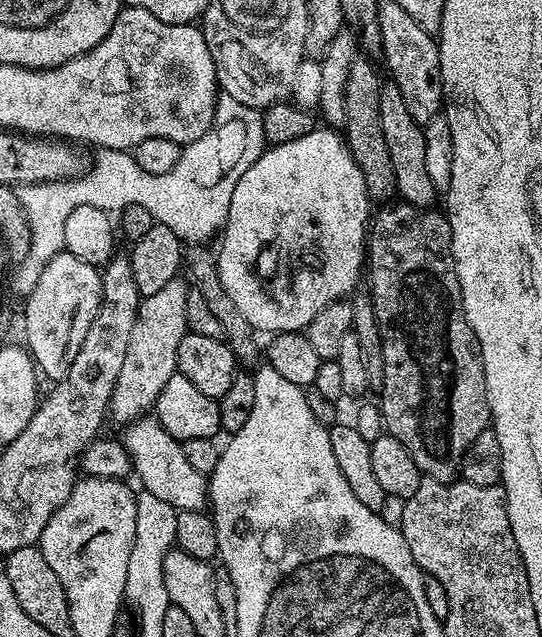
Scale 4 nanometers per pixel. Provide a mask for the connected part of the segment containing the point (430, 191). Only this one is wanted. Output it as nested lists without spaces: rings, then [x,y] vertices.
[[[391,80],[381,83],[379,112],[383,120],[383,137],[387,140],[387,153],[391,155],[391,168],[395,168],[398,195],[410,206],[432,207],[436,198],[438,201],[439,191],[435,184],[431,184],[431,176],[427,176],[425,131],[422,123],[415,121],[411,112],[407,112],[407,104]]]

